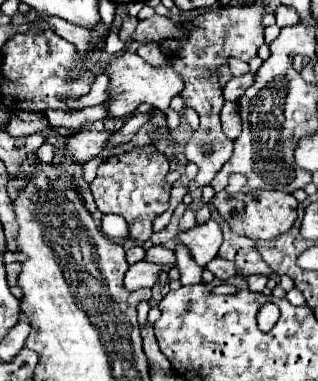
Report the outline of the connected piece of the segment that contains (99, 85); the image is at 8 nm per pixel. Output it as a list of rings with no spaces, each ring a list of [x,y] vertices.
[[[99,74],[91,86],[91,92],[85,94],[85,98],[79,98],[71,102],[71,108],[87,108],[87,106],[97,106],[109,100],[109,78],[105,74]]]

